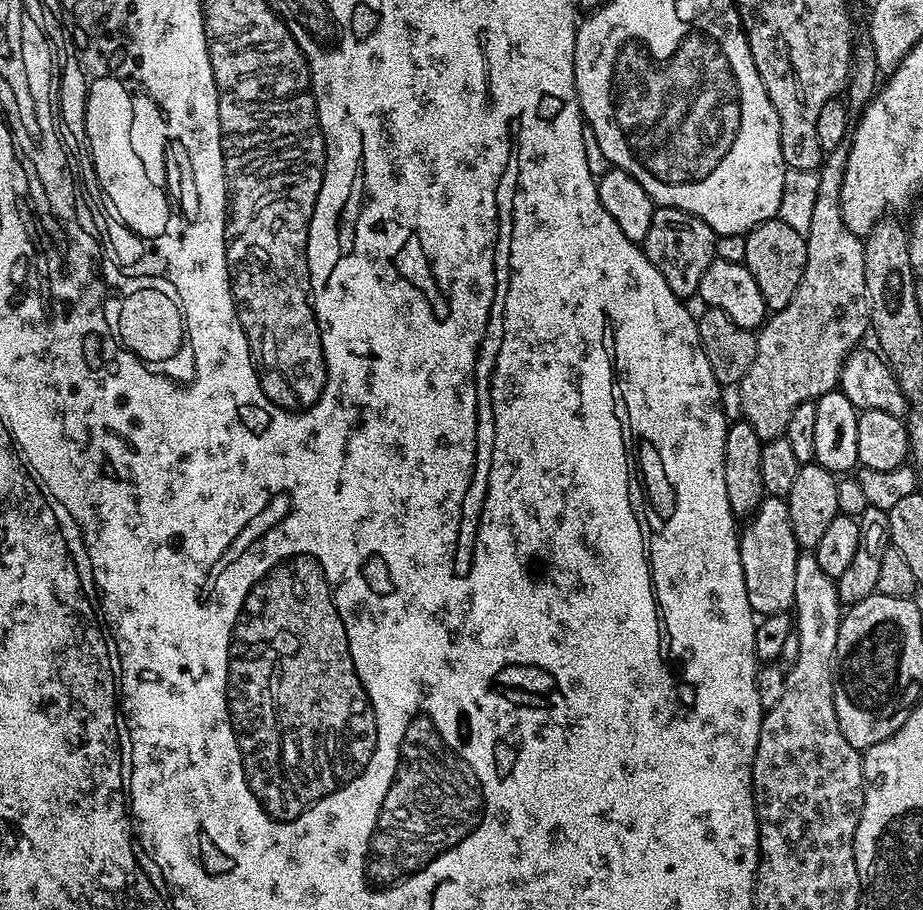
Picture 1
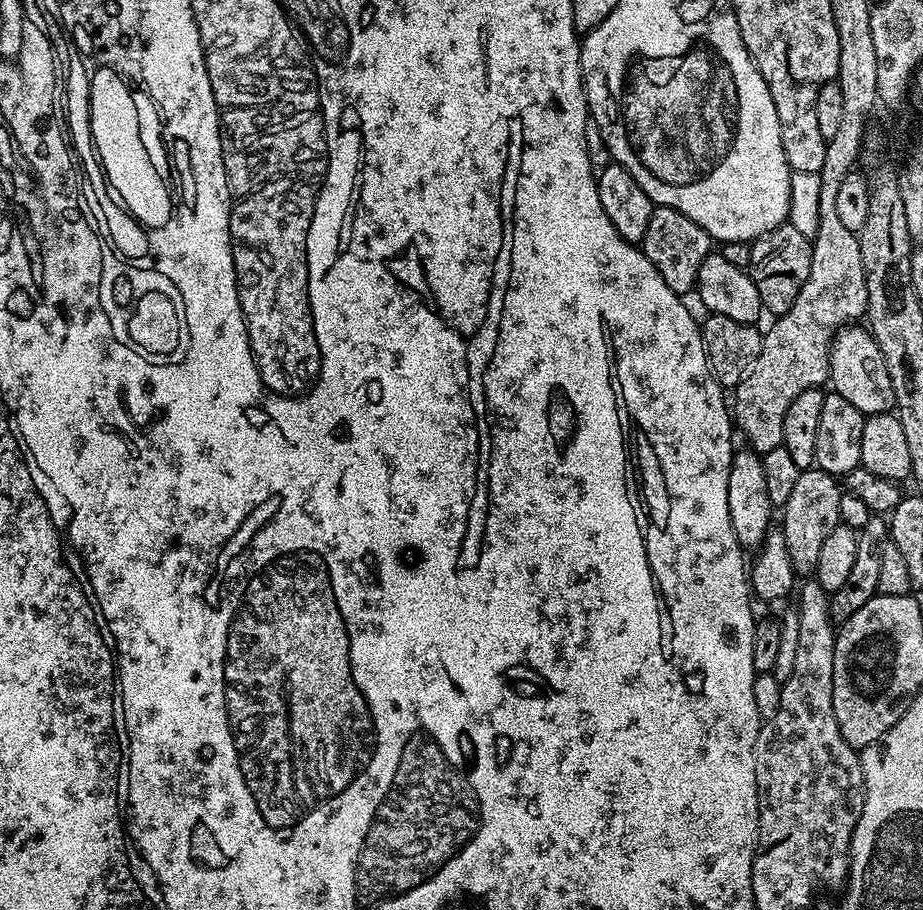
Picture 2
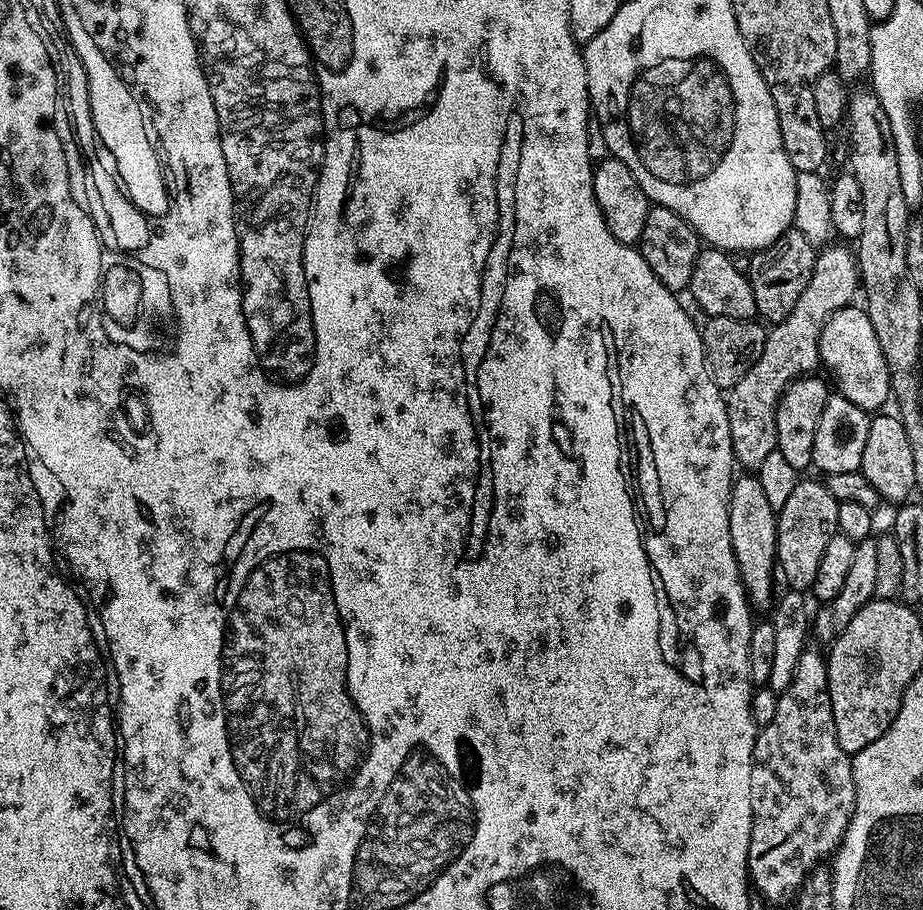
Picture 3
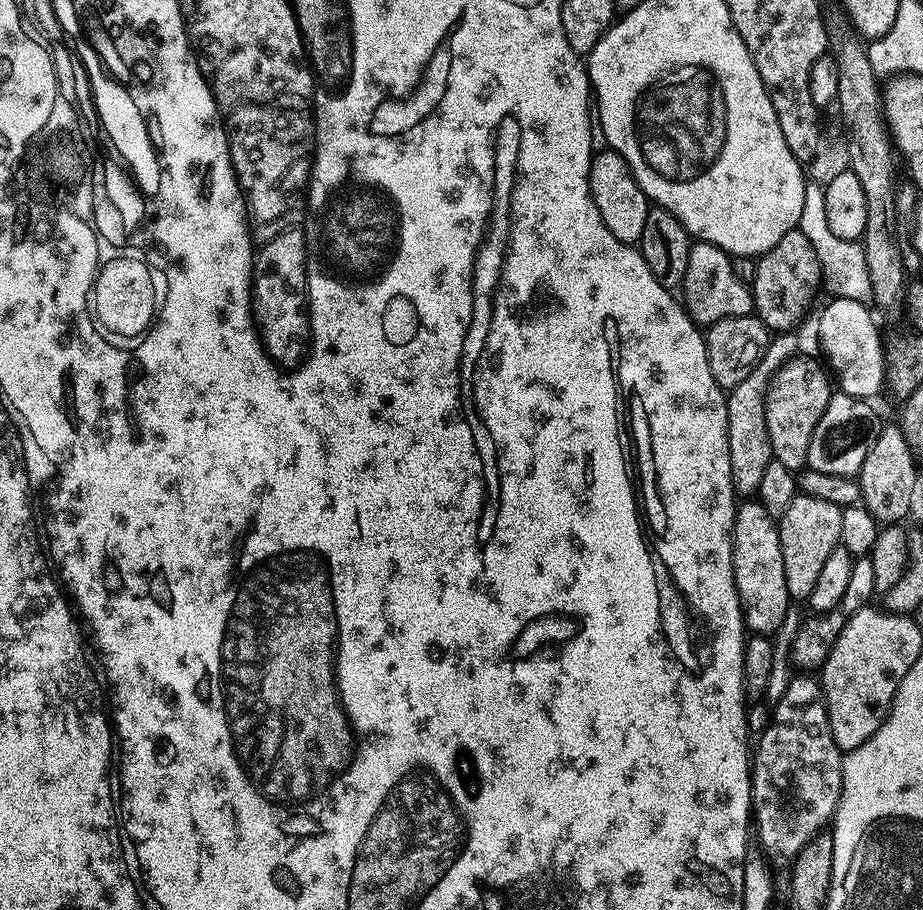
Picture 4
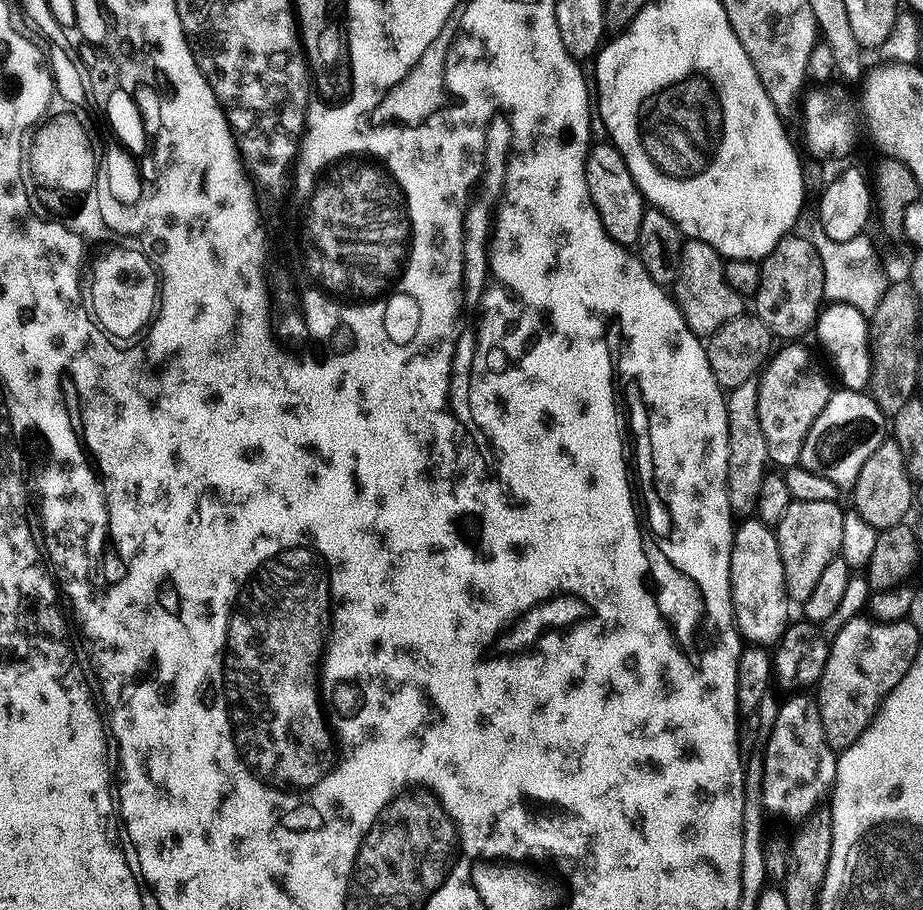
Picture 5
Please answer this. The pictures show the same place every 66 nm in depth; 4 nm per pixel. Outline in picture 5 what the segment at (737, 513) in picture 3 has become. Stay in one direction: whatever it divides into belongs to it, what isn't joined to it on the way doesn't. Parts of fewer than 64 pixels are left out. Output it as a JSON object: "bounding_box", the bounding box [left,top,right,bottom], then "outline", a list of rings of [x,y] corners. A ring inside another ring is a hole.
{"bounding_box":[730,518,790,646],"outline":[[[744,518],[735,525],[732,533],[732,553],[730,554],[730,586],[732,587],[732,609],[736,615],[736,628],[745,641],[761,646],[772,646],[784,635],[790,623],[788,608],[790,601],[786,594],[782,574],[782,554],[778,554],[776,533],[759,518]]]}

